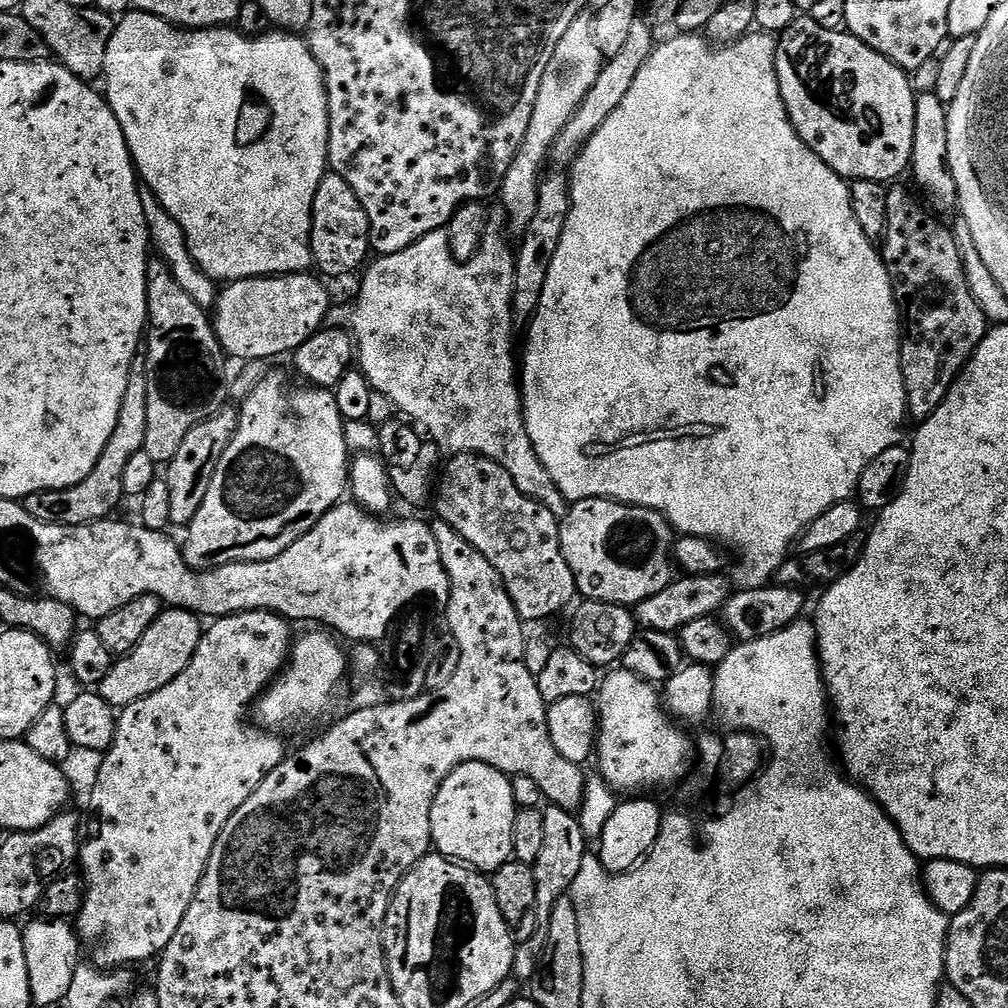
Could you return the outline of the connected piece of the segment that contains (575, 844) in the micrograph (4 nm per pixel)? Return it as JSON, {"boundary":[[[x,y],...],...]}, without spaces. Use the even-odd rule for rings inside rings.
{"boundary":[[[548,806],[543,809],[543,814],[543,845],[541,852],[538,853],[538,862],[534,866],[534,882],[538,886],[537,928],[528,942],[517,945],[512,963],[513,977],[520,982],[531,981],[536,972],[548,937],[550,910],[554,910],[554,902],[558,902],[558,898],[569,895],[571,883],[577,877],[582,858],[590,848],[579,819],[573,813],[567,812],[564,808]]]}

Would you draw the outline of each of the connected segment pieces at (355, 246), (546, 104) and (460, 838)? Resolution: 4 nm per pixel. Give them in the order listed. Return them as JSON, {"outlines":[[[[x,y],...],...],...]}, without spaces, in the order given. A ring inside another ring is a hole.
{"outlines":[[[[335,174],[324,175],[312,203],[312,259],[315,267],[320,267],[319,271],[325,277],[359,273],[370,256],[369,234],[370,222],[366,218],[366,210],[362,210],[358,194],[346,186],[346,178]]],[[[573,27],[572,31],[567,32],[558,42],[546,66],[546,74],[542,74],[538,98],[534,102],[534,114],[530,114],[530,126],[526,126],[526,138],[522,138],[522,146],[518,146],[518,154],[500,184],[498,201],[500,200],[501,206],[504,207],[504,216],[508,219],[506,232],[509,237],[523,237],[526,226],[530,226],[534,219],[538,206],[538,190],[542,183],[542,173],[545,171],[544,163],[549,163],[552,144],[558,134],[562,134],[566,122],[570,122],[570,118],[582,104],[582,98],[586,98],[590,86],[594,86],[598,74],[604,69],[606,57],[594,43],[591,27],[580,27]]],[[[480,760],[458,766],[442,782],[430,810],[435,851],[484,874],[498,871],[513,859],[512,835],[517,814],[512,781]]]]}

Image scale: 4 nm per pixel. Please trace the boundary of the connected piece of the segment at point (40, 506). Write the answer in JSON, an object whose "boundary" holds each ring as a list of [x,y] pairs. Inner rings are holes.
{"boundary":[[[143,363],[132,366],[132,373],[126,386],[126,398],[122,398],[122,410],[118,414],[118,426],[114,434],[110,434],[110,442],[106,442],[106,450],[102,450],[102,458],[78,482],[78,486],[64,488],[61,492],[39,492],[30,494],[22,501],[26,514],[30,518],[38,518],[38,522],[47,524],[89,524],[95,520],[107,520],[125,499],[122,490],[122,470],[126,470],[126,462],[144,447],[146,426],[148,425],[148,380],[144,377]]]}

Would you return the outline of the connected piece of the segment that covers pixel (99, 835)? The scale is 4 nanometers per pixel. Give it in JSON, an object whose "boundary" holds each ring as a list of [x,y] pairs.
{"boundary":[[[239,612],[233,616],[221,616],[215,622],[209,623],[206,631],[198,642],[198,650],[194,650],[194,658],[174,682],[162,686],[154,694],[128,704],[119,713],[116,721],[114,742],[108,751],[103,753],[100,769],[96,772],[96,781],[92,784],[92,793],[88,796],[88,813],[82,816],[82,843],[78,848],[78,869],[84,886],[84,901],[78,915],[74,920],[74,927],[81,939],[92,944],[91,963],[101,970],[123,969],[125,966],[137,966],[143,960],[159,957],[165,946],[178,934],[178,926],[182,926],[182,918],[186,918],[186,910],[200,885],[200,879],[208,865],[210,854],[226,826],[226,822],[258,790],[261,782],[283,762],[286,755],[284,744],[279,740],[277,733],[265,730],[250,722],[250,709],[260,698],[260,693],[276,679],[278,673],[285,667],[289,659],[294,635],[290,629],[289,621],[274,612]]]}

